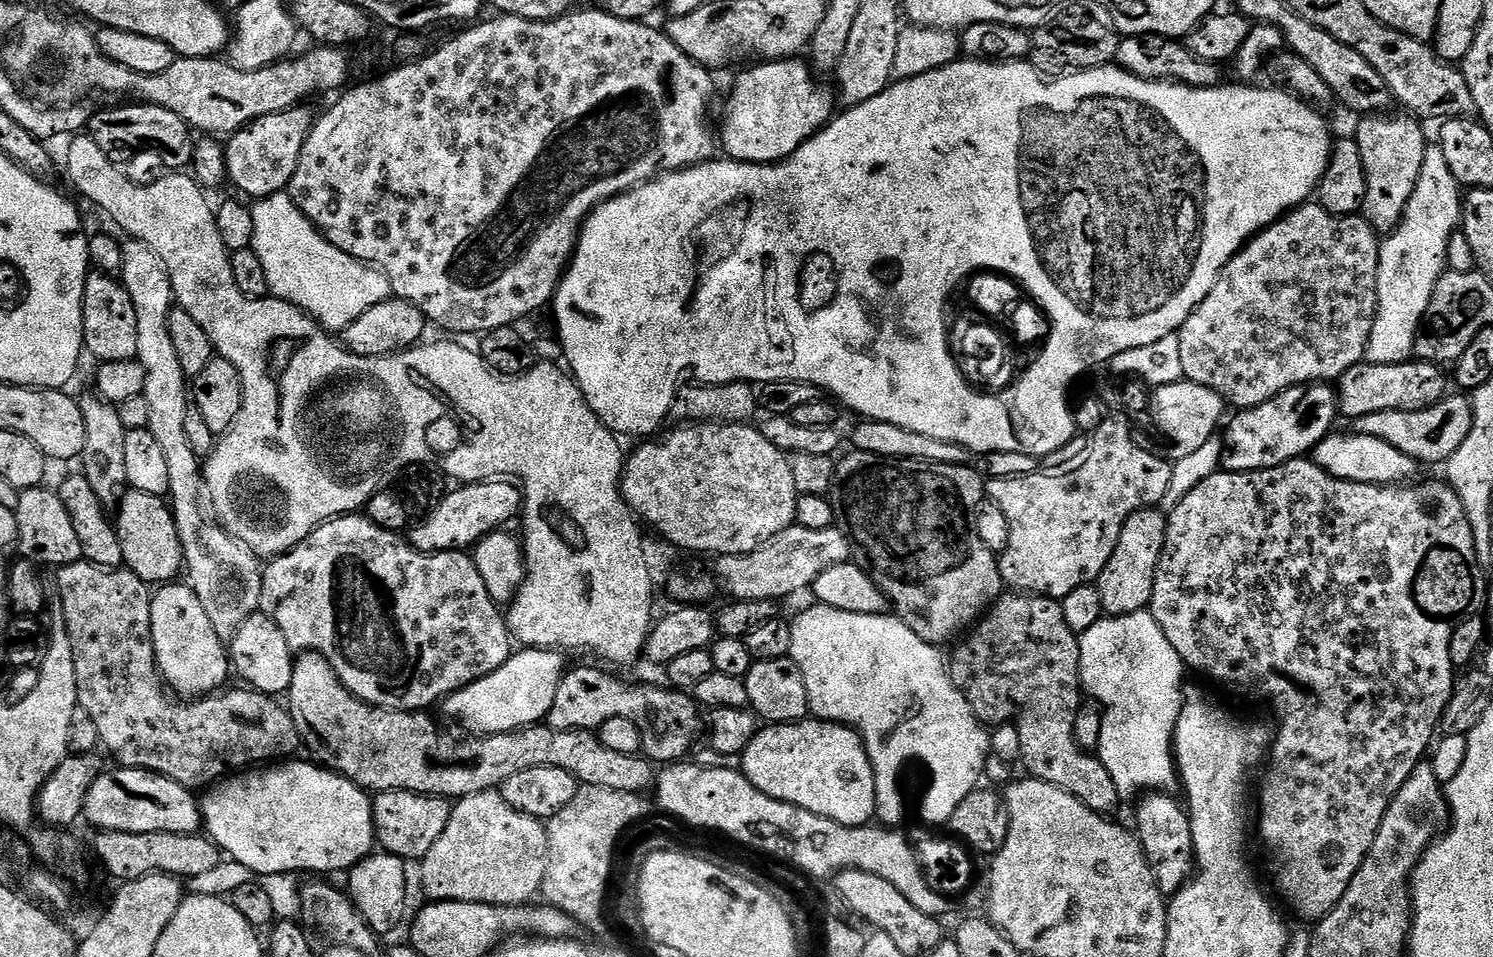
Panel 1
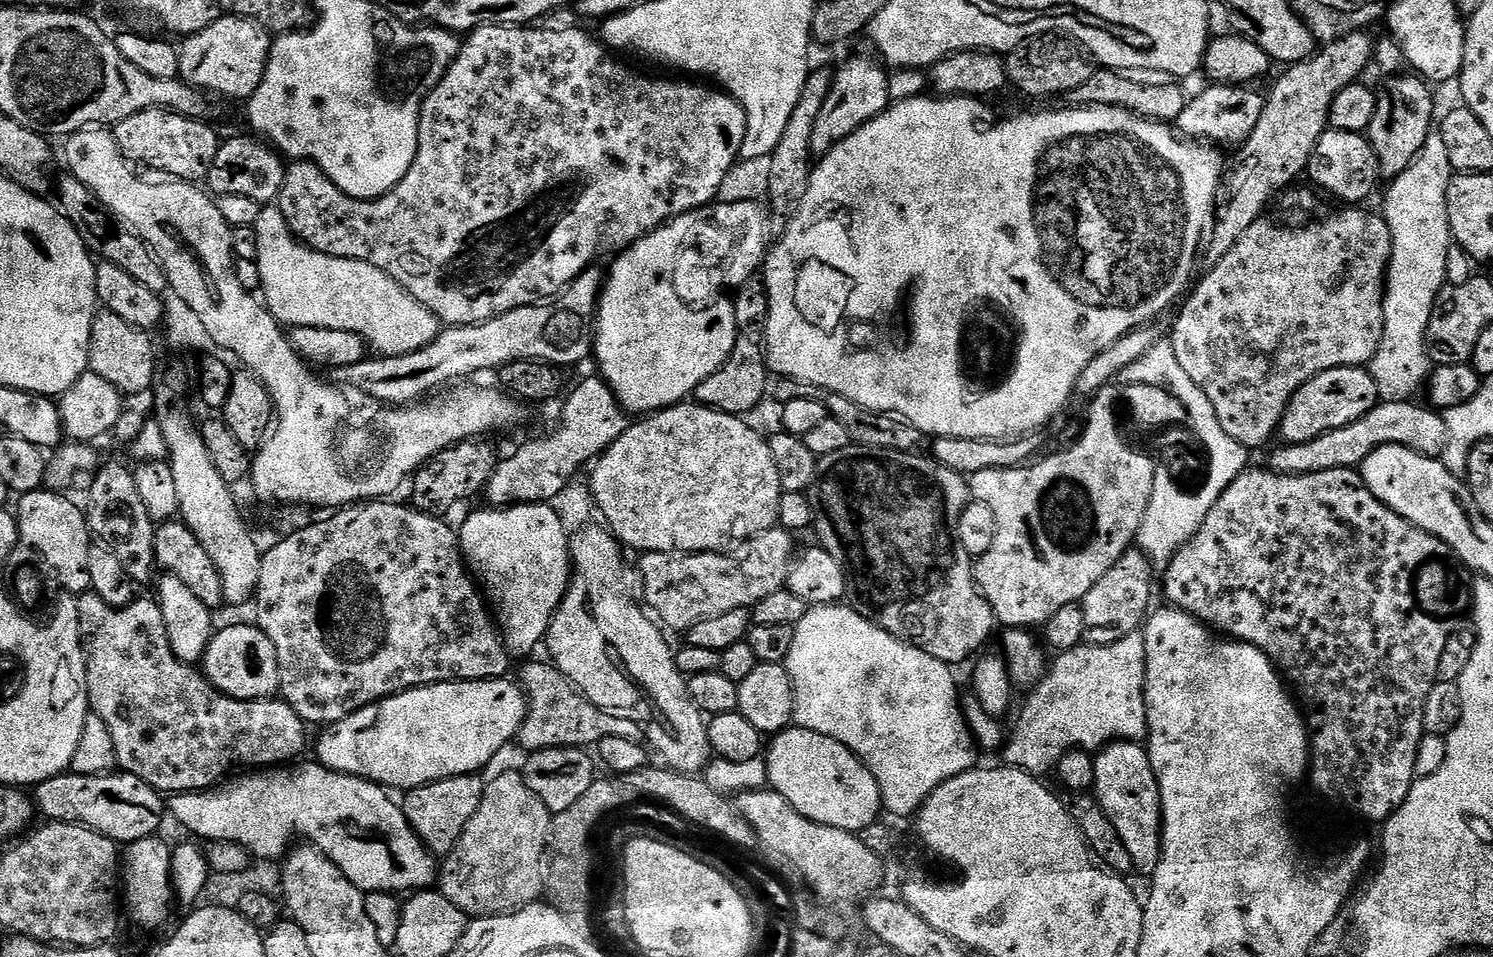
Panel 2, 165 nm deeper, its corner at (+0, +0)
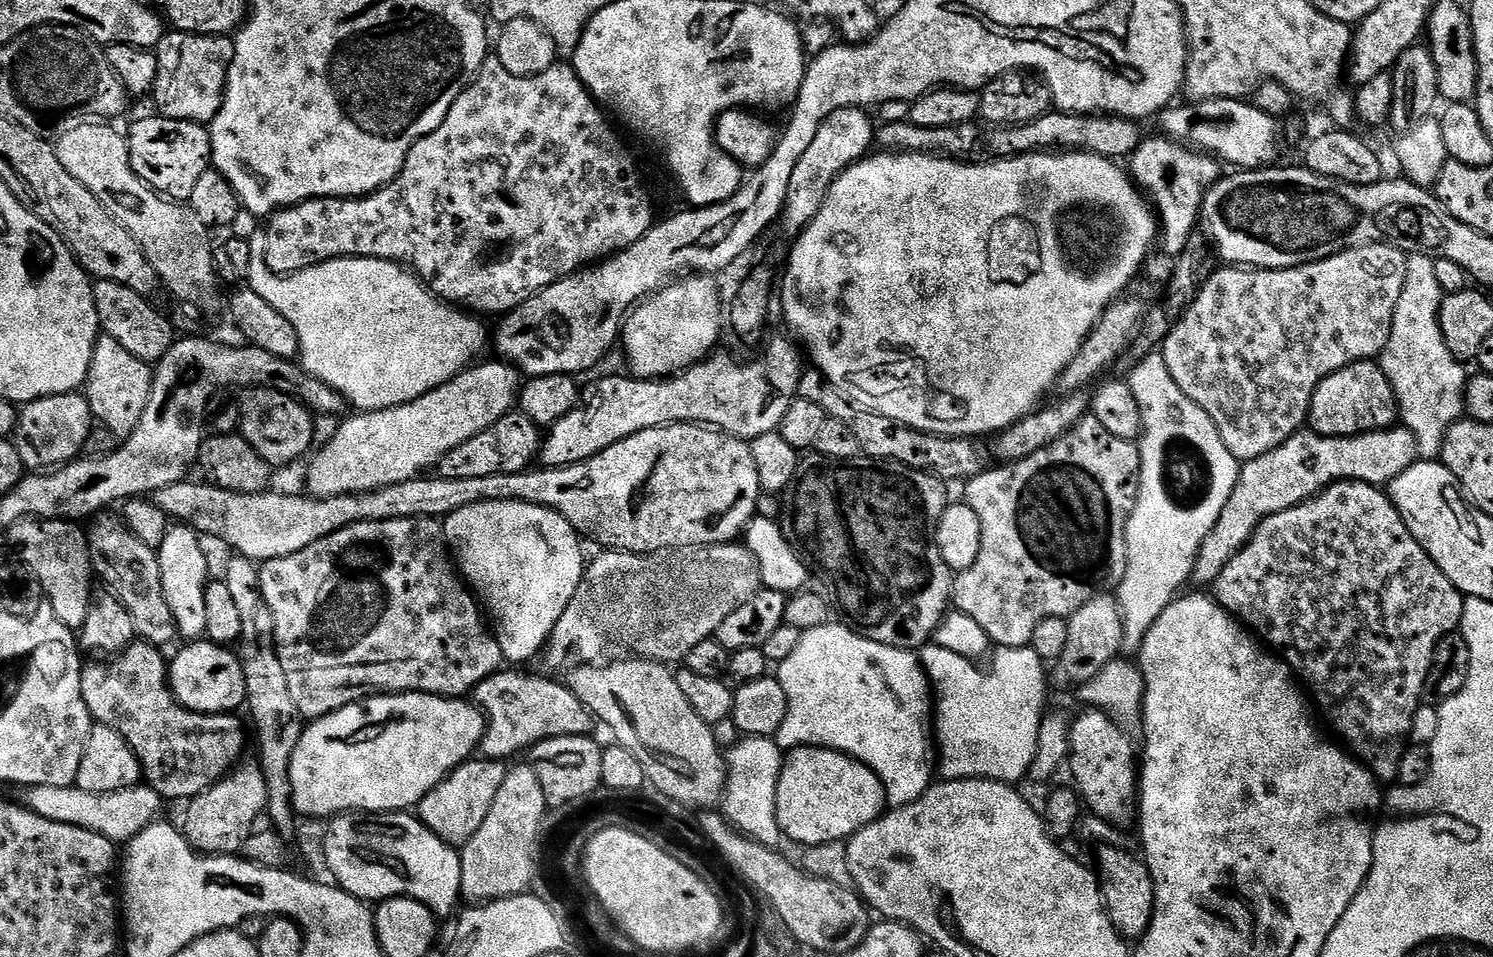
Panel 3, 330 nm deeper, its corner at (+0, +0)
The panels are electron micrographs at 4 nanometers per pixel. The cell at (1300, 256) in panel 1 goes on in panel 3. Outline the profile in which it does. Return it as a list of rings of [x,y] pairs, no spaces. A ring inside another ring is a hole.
[[[1395,243],[1359,244],[1356,248],[1328,256],[1325,260],[1315,260],[1309,264],[1299,264],[1297,268],[1250,268],[1247,266],[1220,266],[1209,276],[1208,281],[1200,285],[1194,302],[1184,311],[1183,316],[1168,329],[1168,336],[1162,345],[1162,355],[1166,362],[1166,370],[1170,370],[1170,378],[1178,382],[1178,390],[1186,394],[1214,422],[1222,442],[1226,442],[1226,450],[1234,454],[1241,462],[1262,458],[1262,454],[1270,454],[1282,442],[1286,442],[1296,432],[1305,427],[1308,411],[1312,405],[1318,386],[1327,376],[1342,370],[1360,360],[1376,360],[1390,342],[1390,330],[1394,322],[1394,310],[1398,306],[1398,298],[1402,298],[1402,286],[1406,282],[1408,256],[1404,249],[1397,248]]]

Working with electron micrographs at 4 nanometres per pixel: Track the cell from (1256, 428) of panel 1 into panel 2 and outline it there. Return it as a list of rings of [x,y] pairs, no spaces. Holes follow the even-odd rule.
[[[1367,367],[1326,370],[1310,378],[1310,382],[1306,382],[1306,386],[1299,388],[1294,398],[1290,398],[1284,416],[1280,419],[1279,439],[1282,438],[1284,444],[1310,442],[1330,430],[1358,422],[1358,418],[1370,414],[1370,410],[1374,410],[1374,406],[1379,403],[1380,391]]]

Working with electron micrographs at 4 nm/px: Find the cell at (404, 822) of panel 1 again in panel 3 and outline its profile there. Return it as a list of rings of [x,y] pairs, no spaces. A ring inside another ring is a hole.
[[[467,760],[465,764],[458,765],[441,784],[434,786],[430,794],[420,799],[418,819],[431,832],[438,834],[442,842],[451,844],[457,850],[463,849],[470,838],[478,834],[482,822],[486,822],[486,814],[490,814],[490,806],[494,806],[494,794],[498,794],[498,786],[502,786],[508,769],[509,765],[502,760]]]

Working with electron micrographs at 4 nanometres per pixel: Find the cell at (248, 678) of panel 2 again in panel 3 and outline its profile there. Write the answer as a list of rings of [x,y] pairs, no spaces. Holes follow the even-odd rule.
[[[197,638],[183,646],[185,648],[176,657],[171,657],[168,665],[168,685],[171,686],[176,700],[190,710],[205,712],[206,714],[218,714],[219,712],[232,714],[240,710],[236,708],[243,709],[248,698],[248,687],[239,655],[231,647],[214,644],[207,638]]]

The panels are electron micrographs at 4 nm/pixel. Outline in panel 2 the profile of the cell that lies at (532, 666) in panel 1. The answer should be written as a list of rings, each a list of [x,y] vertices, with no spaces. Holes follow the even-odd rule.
[[[501,678],[499,680],[453,680],[446,684],[426,684],[422,688],[409,688],[407,692],[398,692],[394,696],[388,696],[376,704],[368,704],[359,708],[354,714],[350,714],[345,720],[331,725],[328,732],[316,744],[315,759],[332,772],[341,772],[347,776],[361,776],[363,780],[373,780],[374,783],[385,789],[404,788],[411,790],[420,788],[423,784],[433,784],[439,780],[445,780],[451,776],[471,776],[479,773],[508,743],[515,741],[520,734],[520,727],[528,713],[528,697],[524,695],[523,687],[515,679]]]

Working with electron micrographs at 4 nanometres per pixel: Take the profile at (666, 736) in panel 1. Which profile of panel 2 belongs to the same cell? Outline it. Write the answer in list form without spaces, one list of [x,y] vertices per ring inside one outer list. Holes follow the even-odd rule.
[[[533,659],[518,675],[524,695],[528,697],[528,713],[520,727],[518,744],[531,754],[551,748],[591,749],[602,738],[626,738],[629,742],[644,740],[644,732],[632,721],[631,715],[608,712],[594,706],[564,677],[555,664]]]

